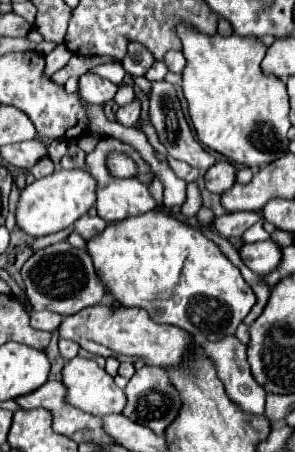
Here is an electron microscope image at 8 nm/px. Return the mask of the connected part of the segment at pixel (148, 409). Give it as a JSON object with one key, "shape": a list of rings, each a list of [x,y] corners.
{"shape":[[[144,366],[140,370],[136,370],[136,374],[130,378],[130,382],[124,388],[126,394],[126,406],[124,406],[124,416],[128,416],[130,420],[150,428],[152,432],[156,432],[158,436],[166,430],[166,426],[176,418],[178,408],[180,408],[180,396],[178,390],[170,384],[168,374],[162,368],[152,368],[152,366]]]}

